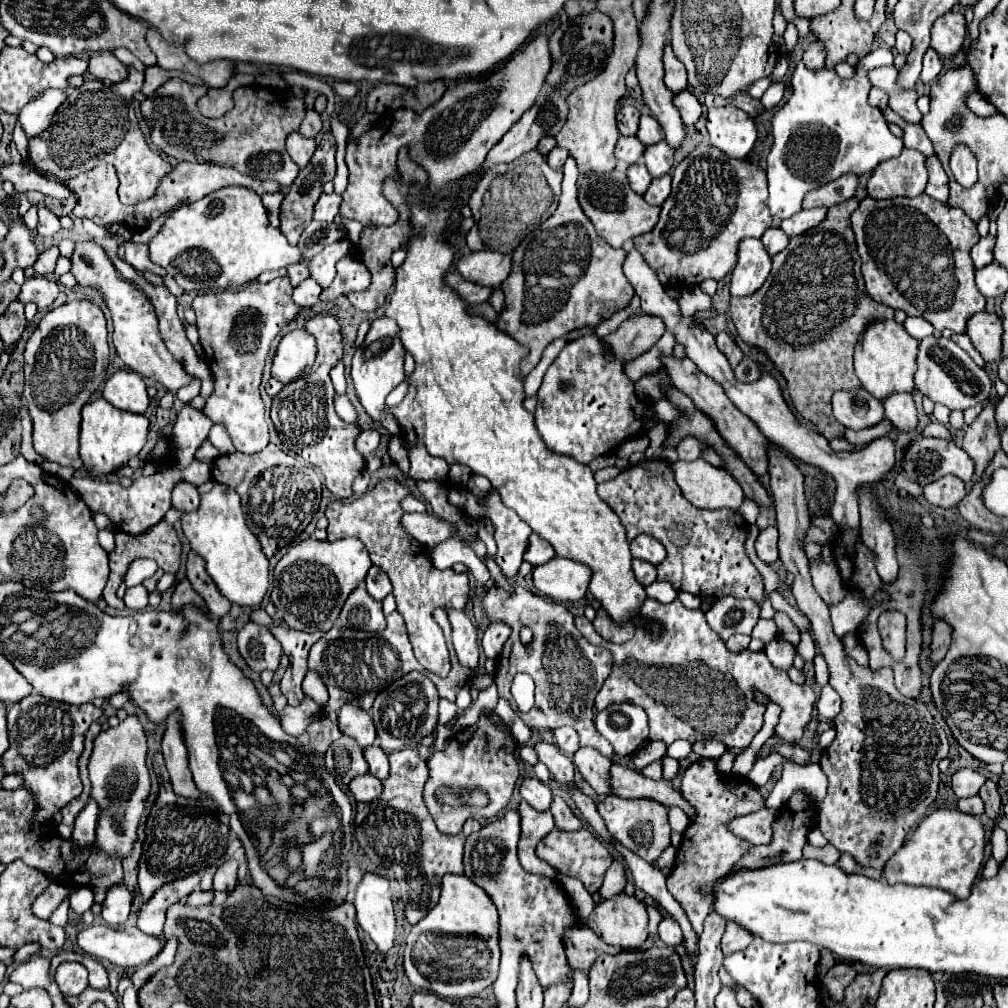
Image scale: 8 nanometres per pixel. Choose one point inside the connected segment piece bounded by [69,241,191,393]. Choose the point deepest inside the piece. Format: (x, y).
(136, 338)

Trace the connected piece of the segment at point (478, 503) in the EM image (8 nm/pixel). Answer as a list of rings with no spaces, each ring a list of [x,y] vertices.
[[[451,487],[451,489],[449,489],[449,501],[451,501],[453,505],[457,505],[469,519],[473,519],[473,521],[489,519],[489,521],[493,523],[493,527],[495,527],[495,543],[497,543],[497,557],[495,557],[495,561],[499,563],[499,567],[503,569],[503,575],[505,575],[507,579],[515,577],[517,571],[519,571],[519,565],[521,565],[521,561],[523,561],[523,553],[525,553],[525,547],[527,547],[527,539],[529,539],[529,535],[531,535],[531,527],[529,527],[525,521],[521,521],[521,519],[517,517],[517,513],[509,511],[509,509],[501,503],[501,499],[499,499],[499,495],[497,495],[497,489],[491,489],[485,497],[477,497],[477,495],[473,495],[471,491],[461,491],[461,489],[453,489],[453,487]]]

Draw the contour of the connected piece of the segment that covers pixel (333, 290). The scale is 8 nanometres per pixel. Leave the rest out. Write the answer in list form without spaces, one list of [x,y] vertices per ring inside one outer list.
[[[353,255],[337,261],[337,277],[329,289],[323,289],[323,303],[335,301],[339,295],[351,291],[365,291],[371,285],[371,273],[361,261],[353,261]]]

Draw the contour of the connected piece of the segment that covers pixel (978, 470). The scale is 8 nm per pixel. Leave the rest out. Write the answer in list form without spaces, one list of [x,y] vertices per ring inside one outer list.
[[[991,401],[985,403],[977,419],[967,427],[961,447],[975,461],[975,477],[979,477],[987,467],[989,459],[993,457],[993,451],[999,449],[999,433],[997,433]]]

